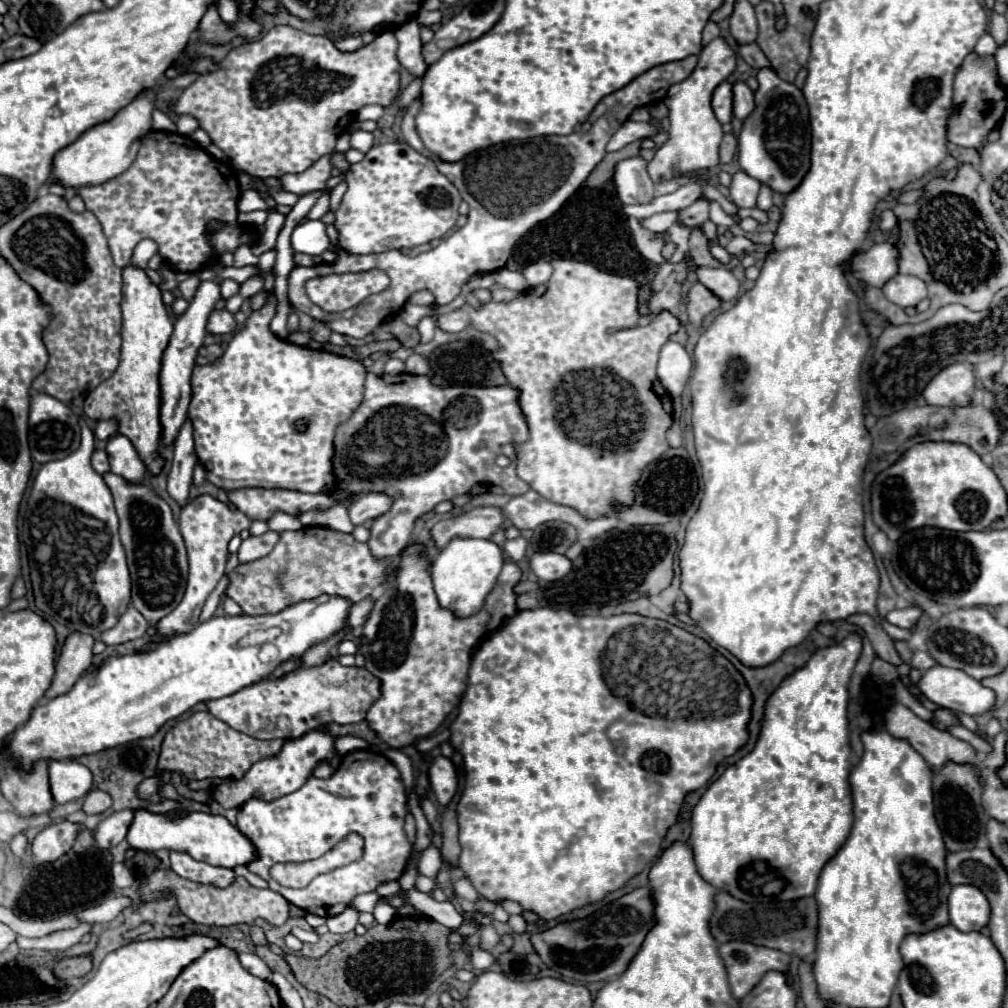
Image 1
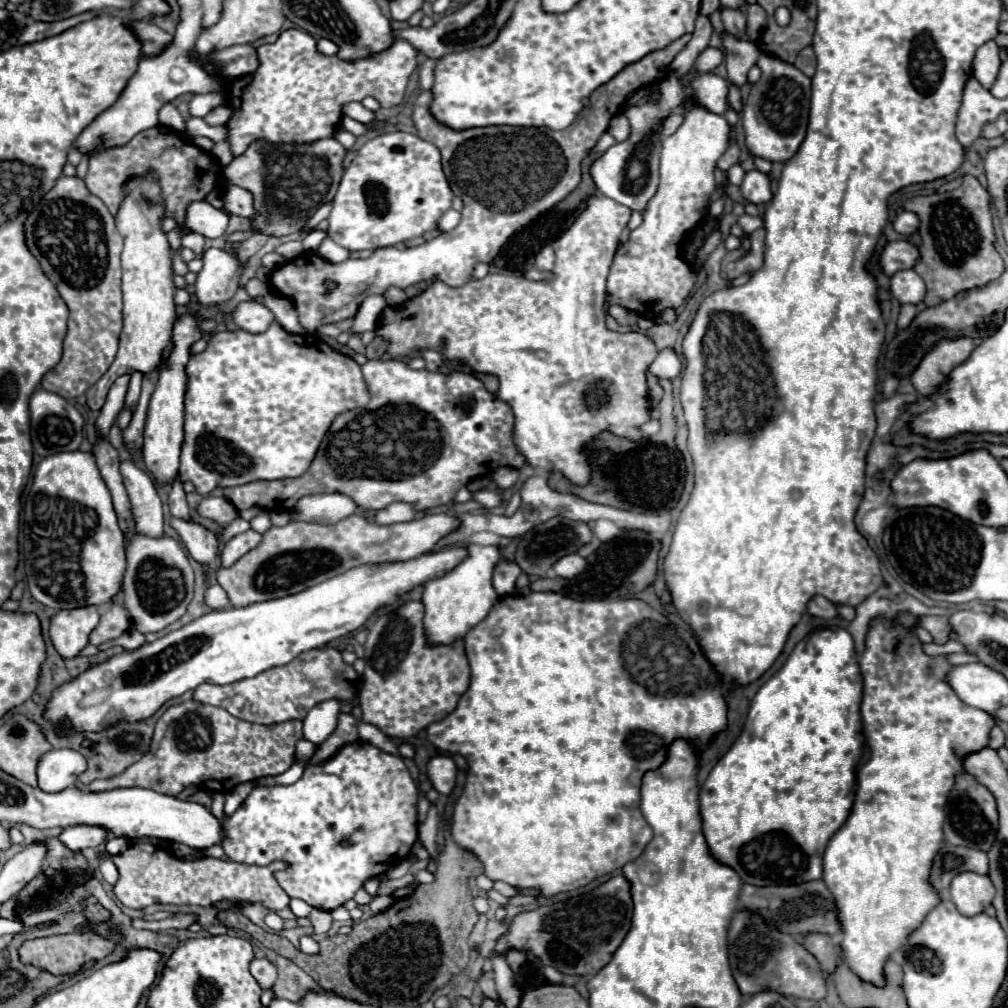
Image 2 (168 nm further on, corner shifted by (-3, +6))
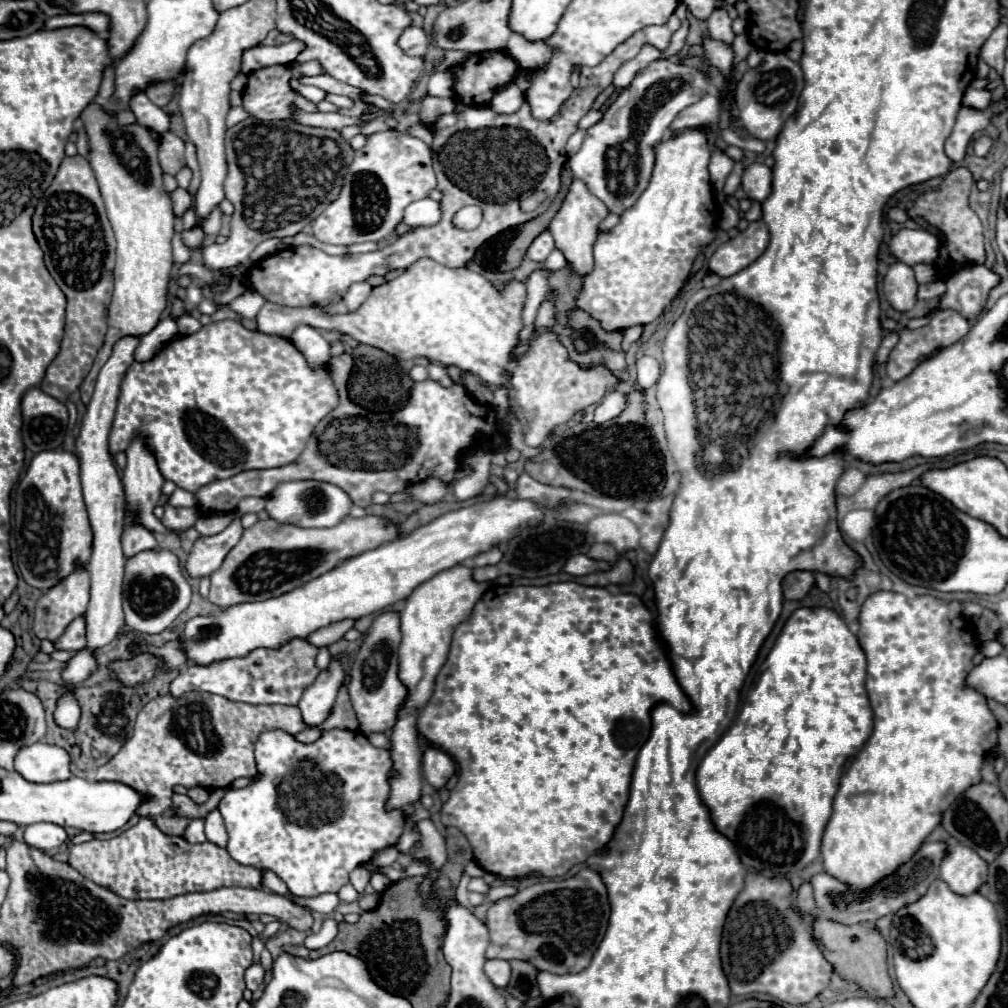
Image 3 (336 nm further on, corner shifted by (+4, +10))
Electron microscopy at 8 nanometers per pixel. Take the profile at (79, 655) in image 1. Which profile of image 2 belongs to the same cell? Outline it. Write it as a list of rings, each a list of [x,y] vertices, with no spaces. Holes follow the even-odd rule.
[[[96,606],[58,610],[50,620],[50,640],[62,658],[74,658],[88,644],[88,636],[96,624]]]

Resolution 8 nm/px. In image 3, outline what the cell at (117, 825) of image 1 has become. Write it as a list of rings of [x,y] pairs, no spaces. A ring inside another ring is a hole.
[[[39,822],[39,824],[33,824],[33,826],[25,828],[25,842],[29,846],[39,848],[39,850],[53,850],[53,848],[59,848],[59,846],[67,844],[69,834],[65,832],[65,828],[61,828],[57,824]]]

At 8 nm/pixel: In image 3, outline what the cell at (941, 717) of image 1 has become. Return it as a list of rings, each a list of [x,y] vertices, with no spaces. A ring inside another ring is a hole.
[[[875,592],[871,594],[859,612],[859,646],[863,648],[865,656],[867,656],[867,696],[873,708],[873,732],[869,736],[869,740],[865,742],[865,746],[861,748],[861,752],[855,756],[851,768],[843,774],[841,778],[841,786],[839,792],[833,800],[833,816],[825,828],[823,834],[823,844],[821,844],[821,860],[823,860],[823,870],[837,878],[839,882],[843,882],[851,892],[871,892],[875,884],[879,884],[883,878],[895,874],[905,862],[909,862],[909,858],[913,858],[913,854],[921,848],[921,844],[925,842],[925,838],[933,832],[933,828],[941,822],[941,814],[949,808],[949,804],[953,802],[953,798],[957,798],[957,794],[965,792],[971,784],[977,784],[981,780],[981,764],[985,760],[985,756],[989,754],[989,750],[997,744],[997,720],[993,718],[993,730],[991,730],[991,712],[987,708],[987,700],[977,694],[971,688],[965,688],[965,676],[967,672],[973,668],[971,658],[973,654],[979,650],[977,644],[973,642],[973,626],[971,622],[965,622],[965,618],[961,618],[961,610],[963,604],[959,602],[949,602],[949,604],[937,604],[933,596],[917,596],[917,598],[907,598],[903,594],[897,592]]]

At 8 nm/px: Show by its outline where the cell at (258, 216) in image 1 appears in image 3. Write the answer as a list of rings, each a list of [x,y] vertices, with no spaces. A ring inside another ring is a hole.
[[[177,188],[171,194],[171,200],[173,200],[173,214],[177,218],[181,218],[189,208],[193,208],[193,196],[187,190],[183,190],[183,188]]]

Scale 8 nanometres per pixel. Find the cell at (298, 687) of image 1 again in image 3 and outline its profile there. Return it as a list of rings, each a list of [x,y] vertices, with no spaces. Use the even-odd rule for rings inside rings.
[[[293,640],[281,650],[253,650],[249,658],[233,658],[229,662],[217,662],[217,666],[187,666],[171,684],[171,694],[181,696],[185,692],[209,692],[223,696],[231,702],[245,704],[285,704],[297,706],[303,690],[309,688],[319,676],[315,664],[319,648],[307,640]]]

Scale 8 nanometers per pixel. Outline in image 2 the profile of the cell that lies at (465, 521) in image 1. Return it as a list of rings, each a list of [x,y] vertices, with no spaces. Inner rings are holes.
[[[352,514],[338,524],[288,522],[282,528],[272,526],[262,534],[260,546],[244,554],[234,566],[216,570],[216,580],[228,594],[232,606],[248,606],[254,602],[274,600],[288,594],[298,594],[354,566],[372,562],[394,562],[416,558],[434,550],[436,542],[458,526],[452,514],[422,516],[402,524],[370,524],[362,514]]]

